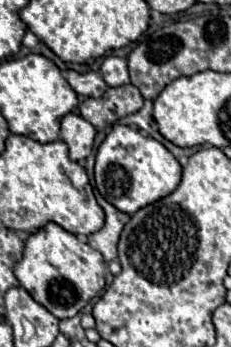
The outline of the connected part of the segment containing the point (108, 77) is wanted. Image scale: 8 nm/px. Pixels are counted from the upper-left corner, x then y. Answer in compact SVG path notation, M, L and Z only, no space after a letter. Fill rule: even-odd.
M115 55L105 57L101 65L101 77L109 87L121 87L129 83L129 71L127 71L127 61Z

